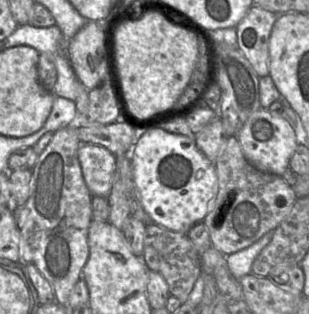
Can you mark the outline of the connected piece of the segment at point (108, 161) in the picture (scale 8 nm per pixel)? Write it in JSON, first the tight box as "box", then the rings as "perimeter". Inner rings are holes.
{"box":[78,144,117,198],"perimeter":[[[82,144],[78,158],[91,195],[108,198],[117,169],[117,156],[100,145]]]}

